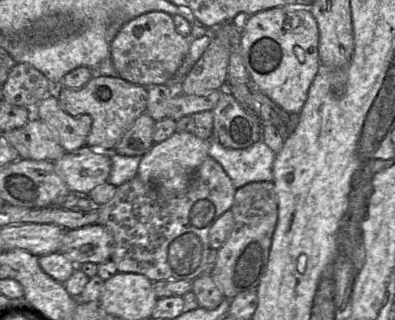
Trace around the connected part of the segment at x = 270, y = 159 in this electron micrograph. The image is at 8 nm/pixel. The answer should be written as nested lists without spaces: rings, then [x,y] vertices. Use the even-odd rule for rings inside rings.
[[[214,136],[209,141],[209,156],[222,166],[235,189],[251,182],[273,182],[276,154],[263,140],[246,149],[225,148]]]

